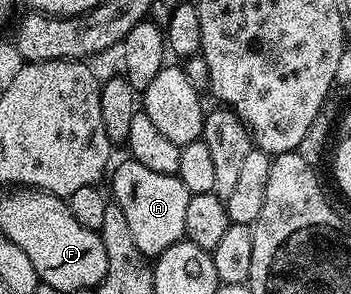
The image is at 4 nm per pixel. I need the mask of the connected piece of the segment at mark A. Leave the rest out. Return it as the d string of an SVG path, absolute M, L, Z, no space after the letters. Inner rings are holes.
M132 159L114 168L112 204L117 205L131 227L131 235L143 251L143 255L155 259L167 247L182 240L187 227L187 203L191 194L183 187L181 180L175 175L163 175L159 171L150 171L143 163Z

